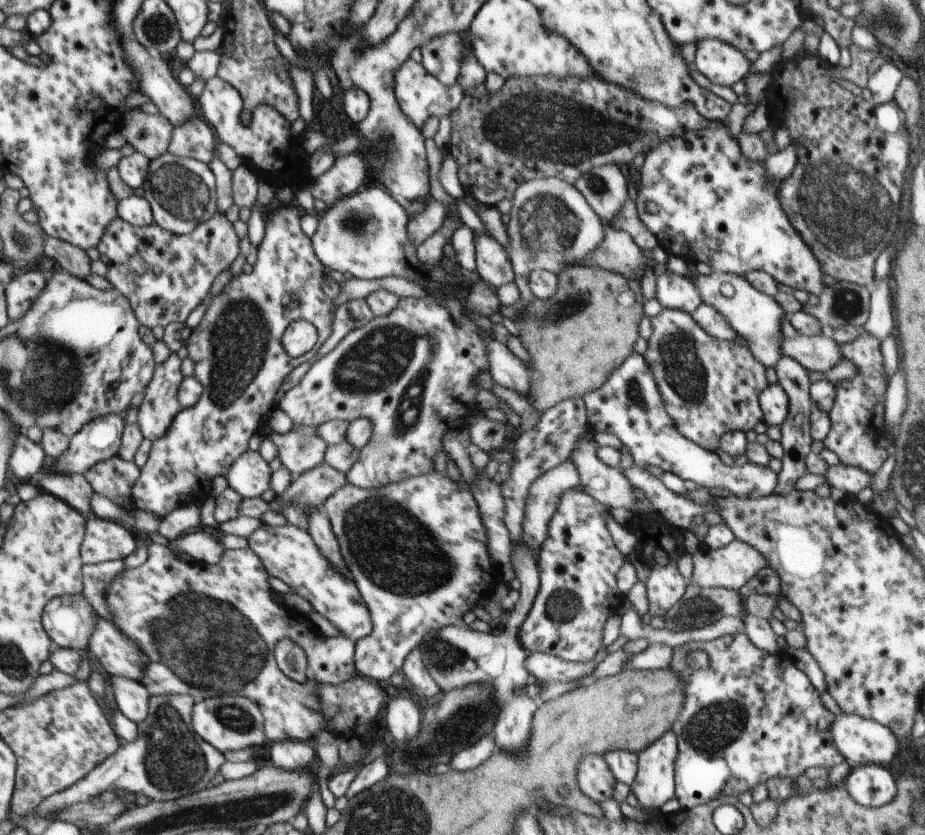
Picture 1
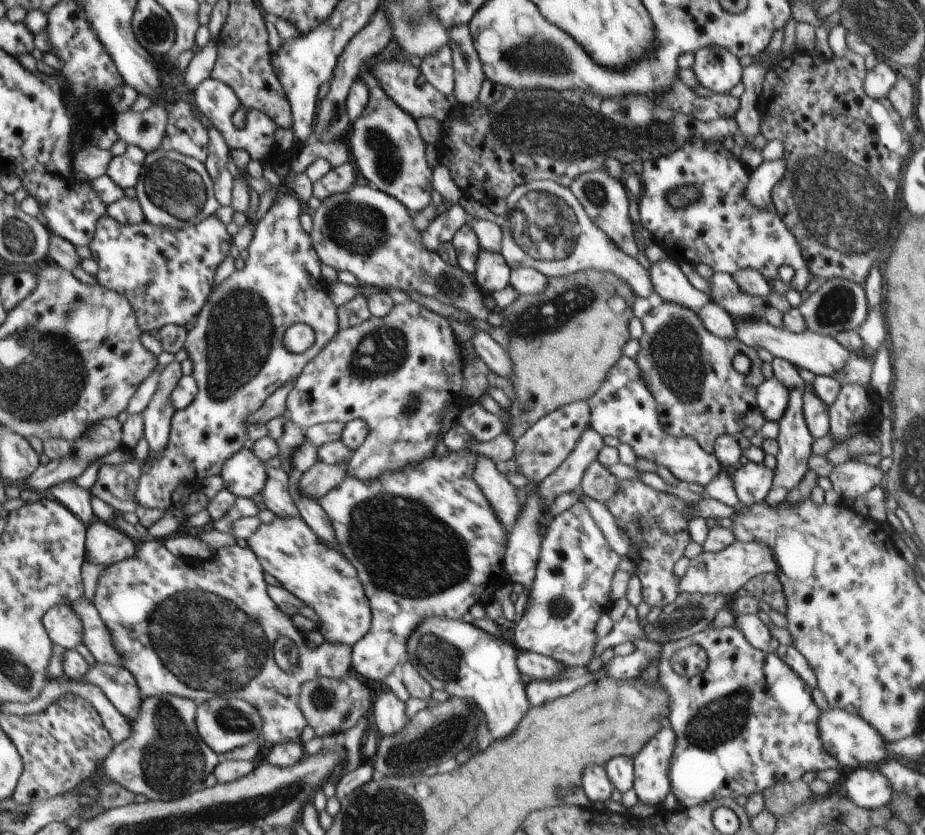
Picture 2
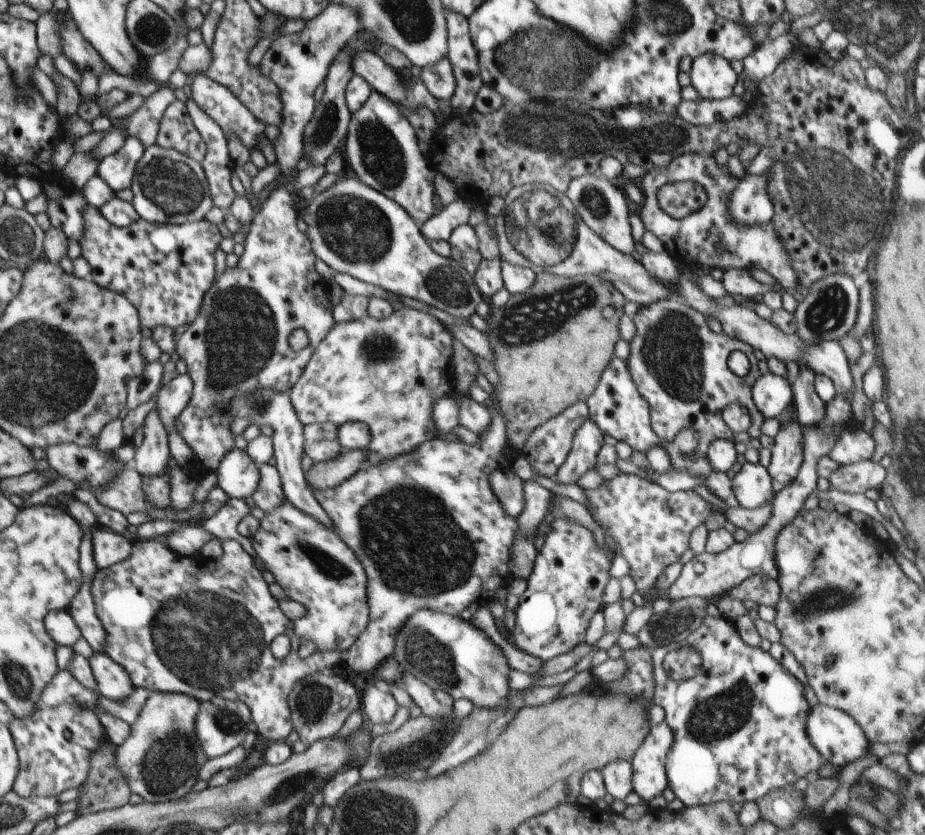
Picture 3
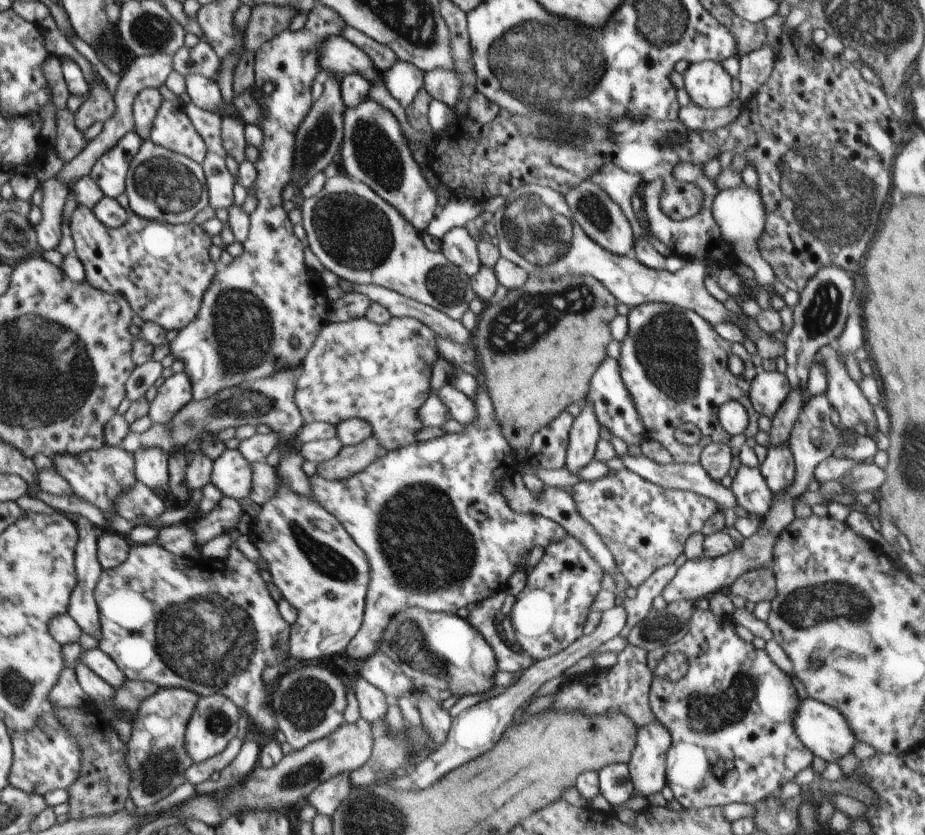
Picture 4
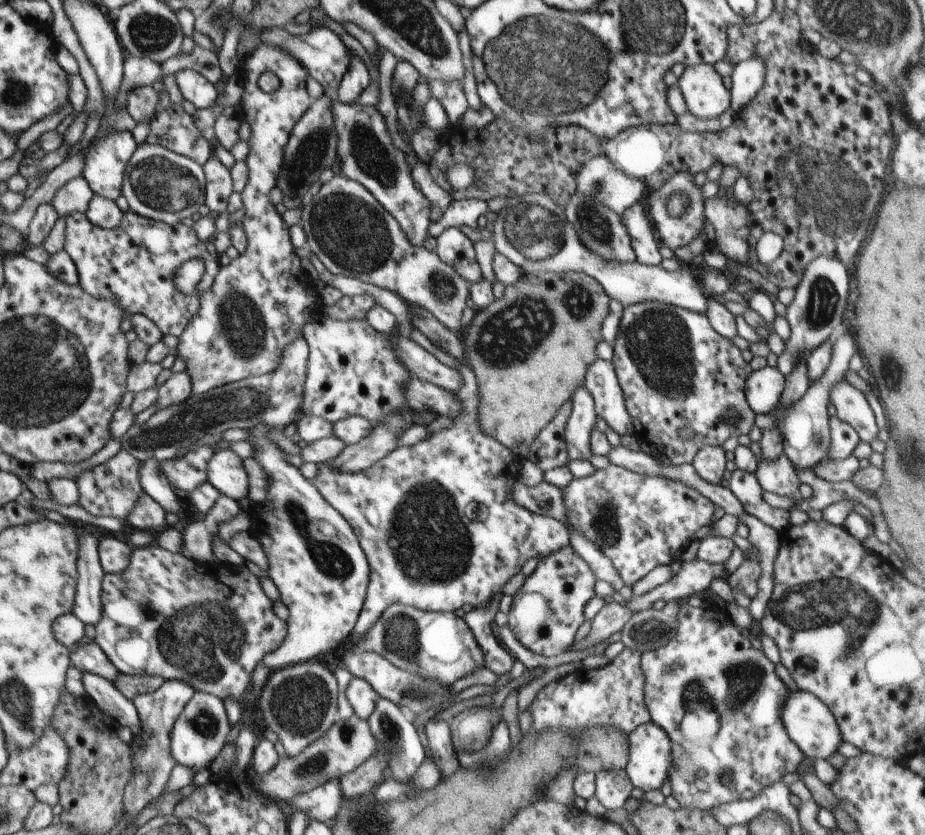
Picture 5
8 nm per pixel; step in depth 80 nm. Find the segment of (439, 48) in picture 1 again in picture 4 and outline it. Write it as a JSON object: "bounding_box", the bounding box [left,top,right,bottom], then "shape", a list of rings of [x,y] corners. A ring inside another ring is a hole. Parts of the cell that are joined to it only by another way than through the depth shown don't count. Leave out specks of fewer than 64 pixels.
{"bounding_box":[423,68,462,110],"shape":[[[436,68],[423,76],[423,86],[432,99],[444,102],[448,108],[456,110],[456,102],[462,96],[462,80],[452,70]]]}

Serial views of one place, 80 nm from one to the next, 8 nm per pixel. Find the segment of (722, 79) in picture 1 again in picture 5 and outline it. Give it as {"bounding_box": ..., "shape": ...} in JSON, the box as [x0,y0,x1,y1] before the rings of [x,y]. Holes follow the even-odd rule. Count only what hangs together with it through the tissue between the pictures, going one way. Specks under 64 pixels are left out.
{"bounding_box":[678,64,731,119],"shape":[[[713,64],[688,65],[678,85],[687,104],[687,110],[701,119],[720,116],[731,106],[731,94]]]}

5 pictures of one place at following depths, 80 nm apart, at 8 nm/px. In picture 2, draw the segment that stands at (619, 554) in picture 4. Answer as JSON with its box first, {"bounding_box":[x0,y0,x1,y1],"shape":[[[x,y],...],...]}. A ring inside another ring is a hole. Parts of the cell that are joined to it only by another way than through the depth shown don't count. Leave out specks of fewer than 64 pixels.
{"bounding_box":[604,478,694,609],"shape":[[[634,478],[620,480],[616,496],[604,505],[613,515],[619,530],[631,540],[628,556],[636,564],[635,574],[640,580],[643,601],[651,608],[659,606],[664,609],[681,594],[674,564],[684,557],[691,541],[689,524],[694,514],[688,514],[690,503],[673,494],[654,490]]]}

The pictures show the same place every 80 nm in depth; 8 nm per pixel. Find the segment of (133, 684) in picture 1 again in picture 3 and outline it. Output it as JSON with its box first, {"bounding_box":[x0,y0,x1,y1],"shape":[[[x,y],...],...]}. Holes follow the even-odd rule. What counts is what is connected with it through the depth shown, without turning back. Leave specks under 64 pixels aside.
{"bounding_box":[88,652,135,702],"shape":[[[96,652],[88,659],[94,680],[98,684],[98,694],[106,696],[110,700],[122,702],[124,698],[130,696],[130,692],[134,692],[135,686],[130,680],[130,676],[109,658],[104,652]]]}

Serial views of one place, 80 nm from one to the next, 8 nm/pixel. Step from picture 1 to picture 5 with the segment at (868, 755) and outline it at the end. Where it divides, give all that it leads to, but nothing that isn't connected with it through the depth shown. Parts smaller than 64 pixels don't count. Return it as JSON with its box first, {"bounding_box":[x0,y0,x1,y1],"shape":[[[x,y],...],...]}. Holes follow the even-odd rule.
{"bounding_box":[782,689,844,760],"shape":[[[802,689],[790,690],[790,694],[784,702],[784,708],[782,708],[782,724],[786,728],[786,734],[790,736],[790,740],[800,747],[807,758],[827,760],[844,743],[834,714],[826,708],[824,702],[816,698],[816,695]]]}

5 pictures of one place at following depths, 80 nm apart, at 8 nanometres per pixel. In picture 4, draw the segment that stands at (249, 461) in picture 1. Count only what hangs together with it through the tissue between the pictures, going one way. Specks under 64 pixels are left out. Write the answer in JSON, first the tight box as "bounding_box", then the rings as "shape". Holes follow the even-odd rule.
{"bounding_box":[211,450,252,502],"shape":[[[226,450],[212,464],[211,484],[214,484],[223,496],[234,498],[238,502],[246,500],[252,489],[252,470],[248,460],[238,450]]]}

